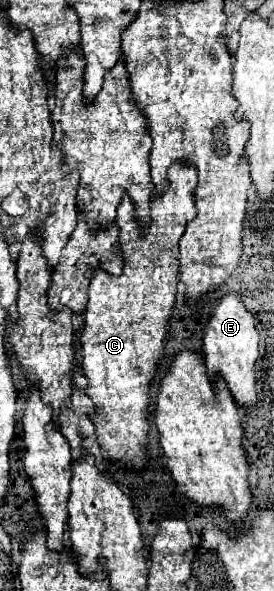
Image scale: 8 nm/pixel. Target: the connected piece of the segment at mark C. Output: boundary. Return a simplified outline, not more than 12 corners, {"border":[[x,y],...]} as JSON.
{"border":[[196,167],[116,215],[80,337],[104,457],[146,463],[148,385],[176,301]]}

